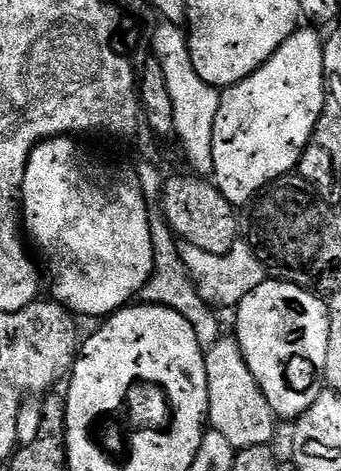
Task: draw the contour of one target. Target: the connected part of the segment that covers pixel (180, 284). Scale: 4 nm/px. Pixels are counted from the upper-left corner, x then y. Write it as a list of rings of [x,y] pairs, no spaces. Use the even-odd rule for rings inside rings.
[[[154,196],[146,203],[148,220],[150,221],[150,235],[152,236],[152,248],[154,249],[154,273],[144,284],[144,288],[138,293],[137,301],[148,306],[163,306],[172,308],[172,312],[180,312],[188,324],[196,332],[196,340],[200,340],[203,351],[212,348],[218,338],[223,337],[224,330],[218,323],[215,307],[210,306],[200,296],[196,284],[190,279],[188,268],[184,260],[178,255],[179,239],[176,237],[170,225],[166,222],[166,213],[162,207],[161,197]]]

